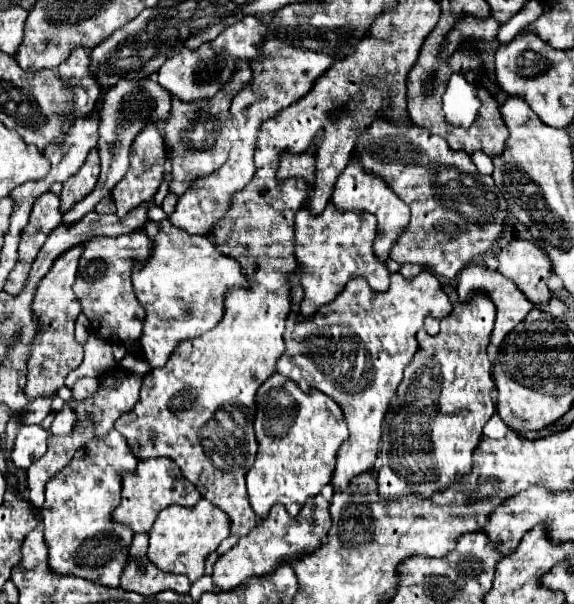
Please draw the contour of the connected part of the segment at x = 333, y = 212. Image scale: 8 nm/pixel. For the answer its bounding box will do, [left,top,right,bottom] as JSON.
[294,201,390,319]

